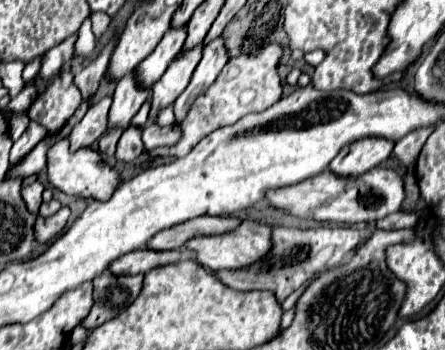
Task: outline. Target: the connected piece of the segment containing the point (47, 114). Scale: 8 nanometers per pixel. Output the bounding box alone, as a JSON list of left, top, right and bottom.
[28,72,80,132]

